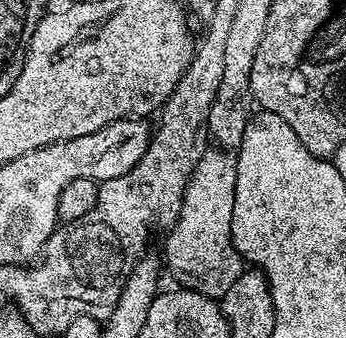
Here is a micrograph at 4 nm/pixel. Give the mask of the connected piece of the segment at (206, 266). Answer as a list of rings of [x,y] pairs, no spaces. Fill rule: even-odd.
[[[190,182],[183,193],[178,220],[168,231],[165,256],[172,270],[201,282],[208,297],[222,299],[245,269],[245,263],[232,242],[233,196],[235,192],[209,192],[193,188]]]

